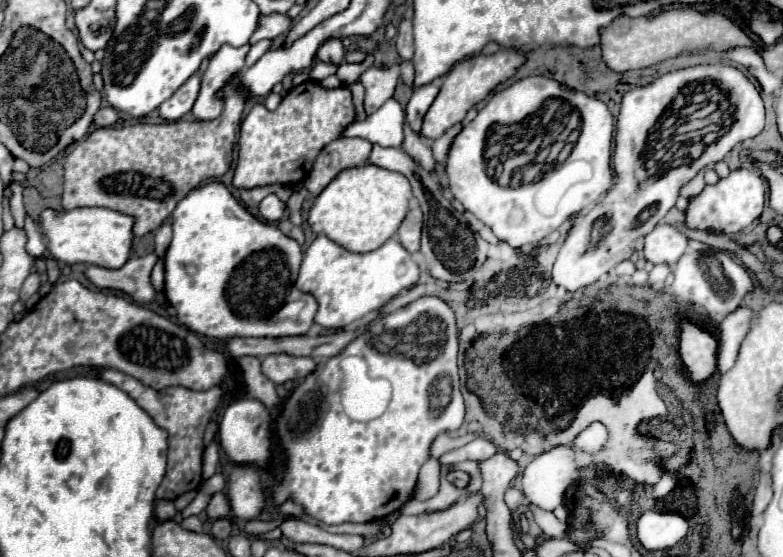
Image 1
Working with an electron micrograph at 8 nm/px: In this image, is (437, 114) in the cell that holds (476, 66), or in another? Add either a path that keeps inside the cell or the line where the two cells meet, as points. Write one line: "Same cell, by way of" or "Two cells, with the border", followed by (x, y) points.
Same cell, by way of (469, 80), (442, 112)

